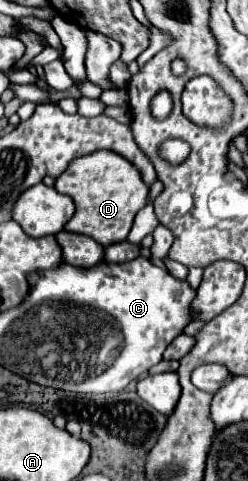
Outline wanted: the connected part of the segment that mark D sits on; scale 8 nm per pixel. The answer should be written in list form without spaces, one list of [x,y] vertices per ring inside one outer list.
[[[105,150],[73,160],[73,164],[69,164],[69,168],[55,180],[55,190],[71,196],[77,208],[65,230],[91,236],[103,246],[127,240],[135,214],[149,198],[149,186],[143,182],[141,172],[129,160],[123,160],[121,154]]]

